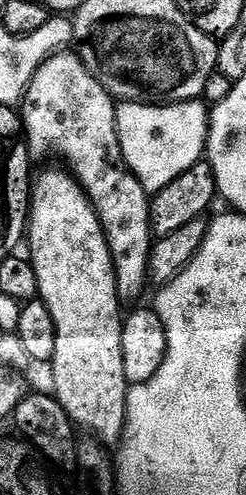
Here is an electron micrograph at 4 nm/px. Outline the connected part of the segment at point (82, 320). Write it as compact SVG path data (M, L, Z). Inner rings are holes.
M45 172L36 177L35 183L31 188L31 207L29 209L29 227L27 229L27 248L29 244L28 255L35 266L35 274L39 278L39 296L45 301L47 307L51 310L51 318L55 318L55 354L51 361L53 367L53 388L57 401L61 403L62 408L67 410L69 420L74 425L82 424L85 428L94 428L97 432L113 432L124 429L127 424L126 411L128 409L128 394L130 383L125 376L125 362L123 360L123 301L119 291L119 279L117 277L117 265L114 263L113 251L110 248L109 237L105 232L105 225L86 189L83 187L80 179L76 175L68 176L65 172Z

